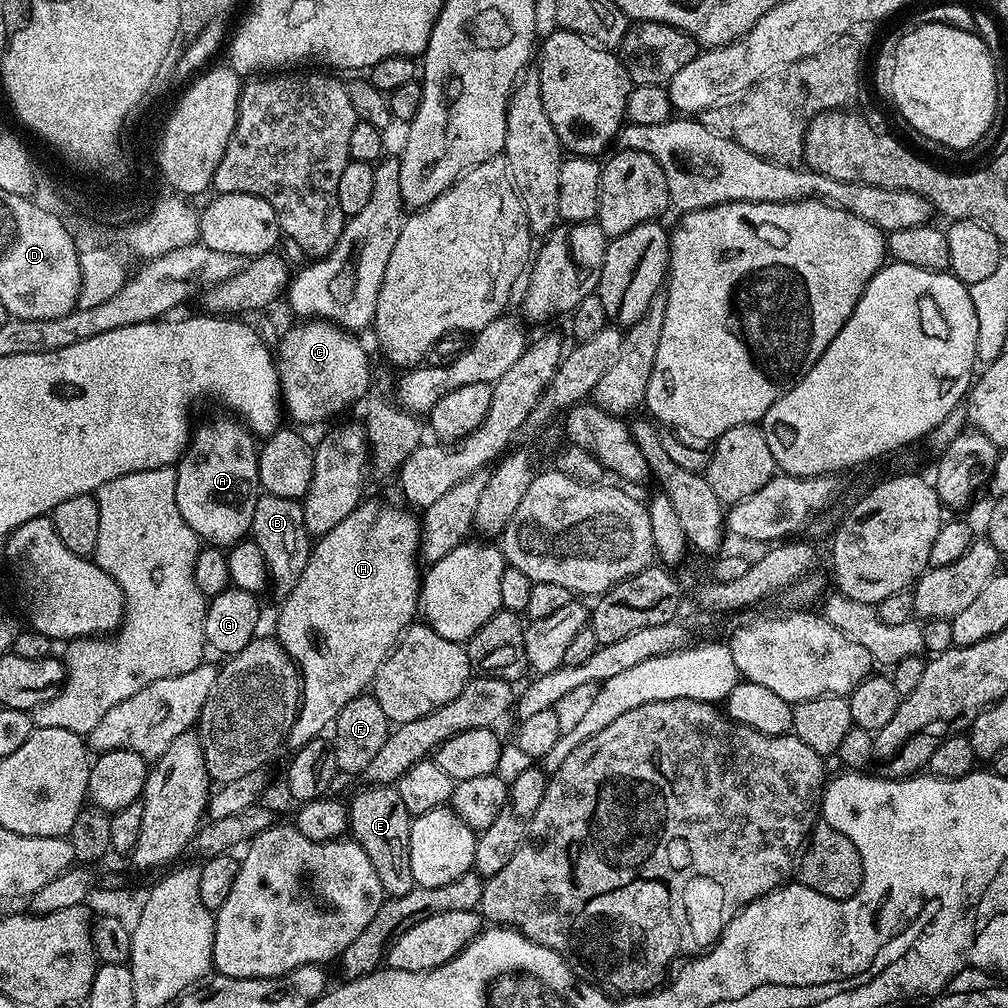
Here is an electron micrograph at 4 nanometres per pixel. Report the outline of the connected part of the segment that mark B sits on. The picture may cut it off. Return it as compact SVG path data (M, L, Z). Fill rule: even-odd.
M261 494L254 506L254 522L250 533L268 562L271 583L281 594L294 590L308 556L312 553L313 541L304 525L304 506L300 500L278 498Z

